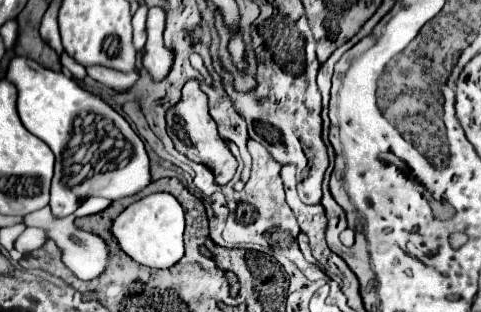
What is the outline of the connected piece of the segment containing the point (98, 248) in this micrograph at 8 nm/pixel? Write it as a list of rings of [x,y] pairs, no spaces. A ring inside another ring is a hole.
[[[49,206],[33,212],[33,214],[27,214],[25,216],[25,224],[27,226],[37,226],[37,228],[43,228],[47,232],[47,238],[51,238],[61,254],[63,254],[63,264],[79,278],[79,280],[93,280],[97,276],[101,276],[101,272],[105,272],[107,264],[109,264],[109,252],[107,252],[107,242],[93,234],[93,232],[87,232],[83,228],[77,228],[75,226],[75,214],[71,216],[65,216],[65,218],[53,218],[53,212],[49,210]]]

